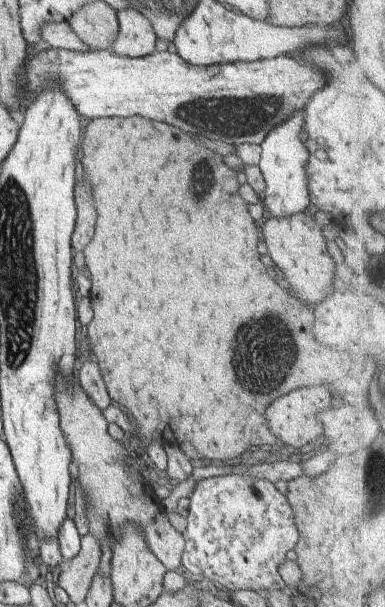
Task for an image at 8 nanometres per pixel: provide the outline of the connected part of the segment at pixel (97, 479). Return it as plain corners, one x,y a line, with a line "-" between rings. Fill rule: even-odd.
77,376
69,383
66,377
56,379
56,403
60,414
60,427
69,441
73,455
73,467
78,472
77,482
81,482
87,495
86,511
90,533
98,538
100,544
116,545
121,538
125,523
137,523
146,536
146,543
152,553
169,570
181,571
182,554
185,548
183,535
177,531
167,518
161,500
151,499
142,490
131,494
129,484
133,482
125,470
125,449
108,431
108,422
100,408
93,404
86,392
80,387

